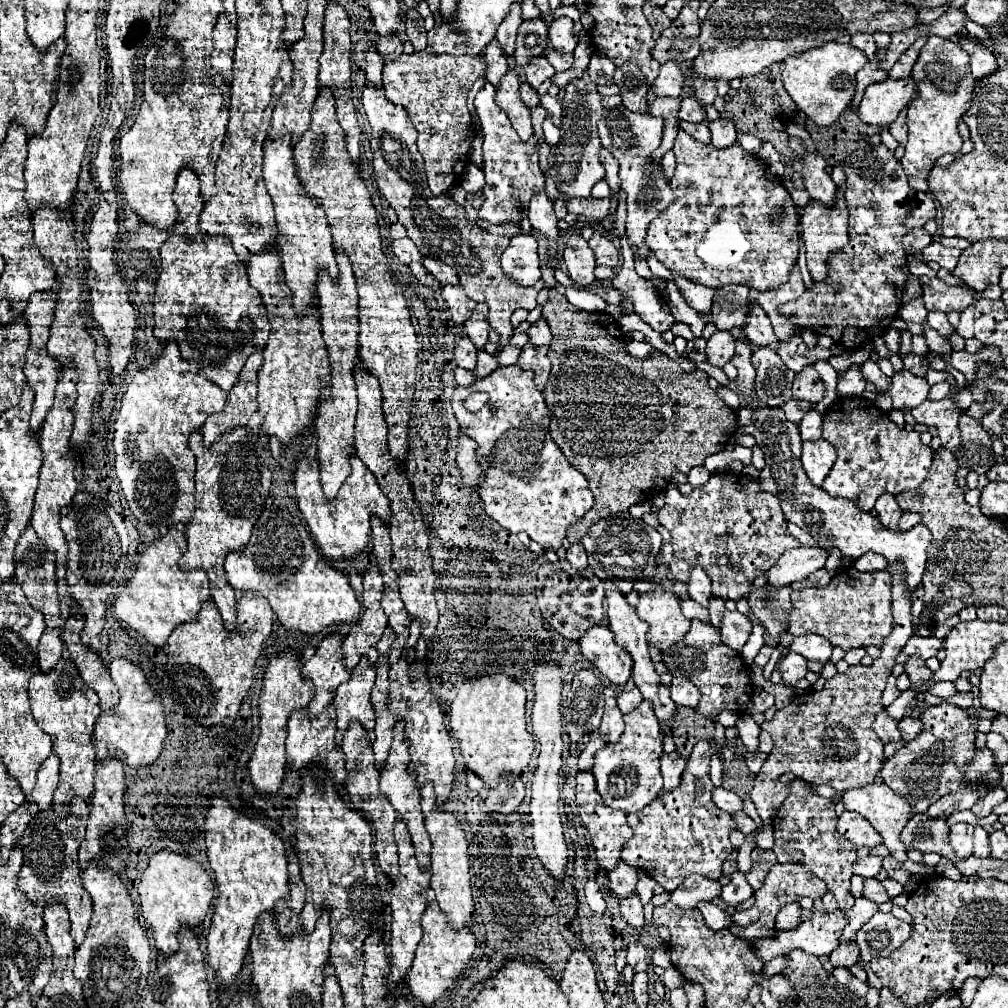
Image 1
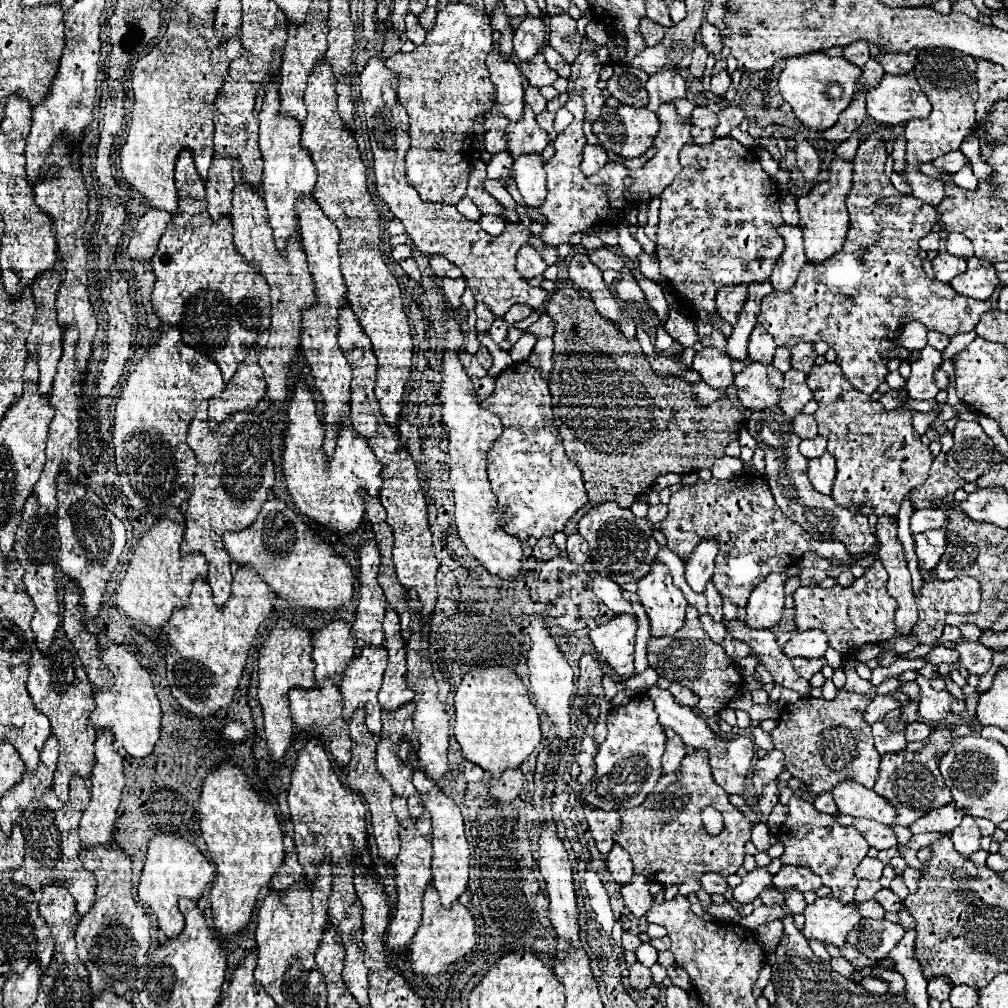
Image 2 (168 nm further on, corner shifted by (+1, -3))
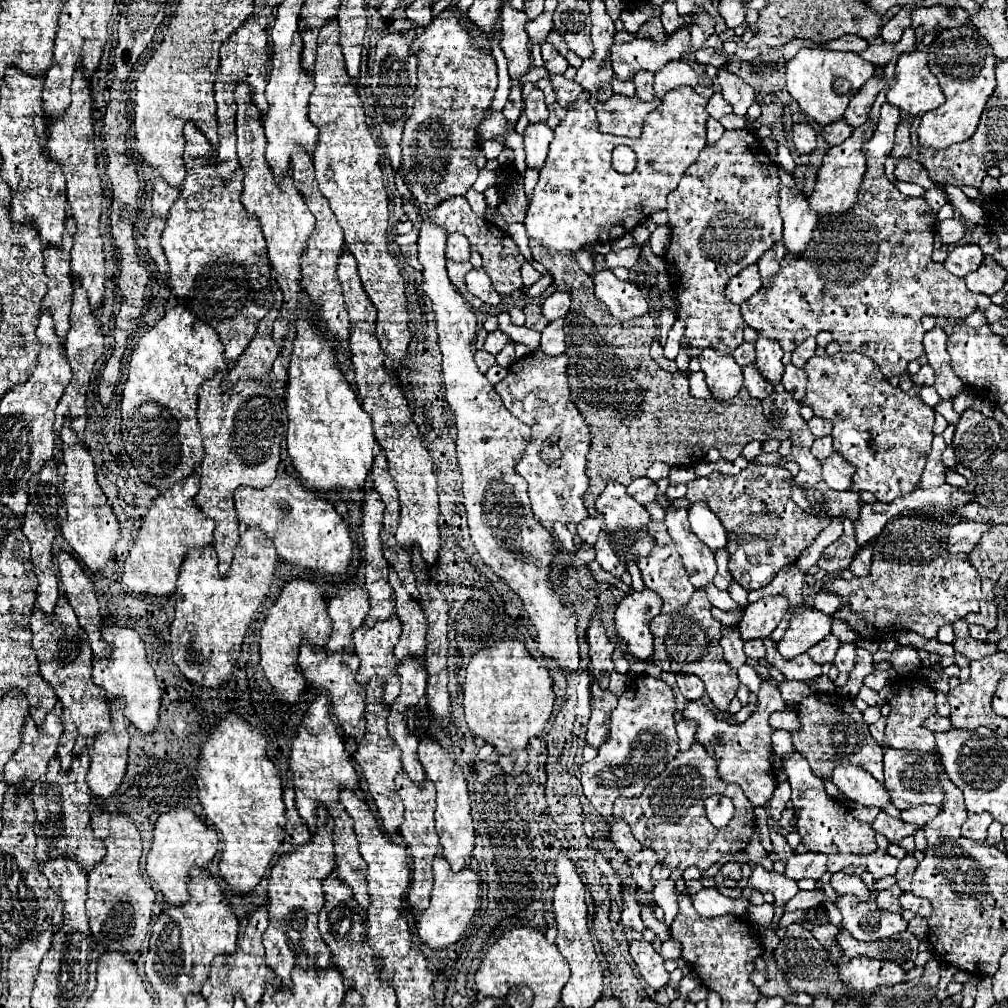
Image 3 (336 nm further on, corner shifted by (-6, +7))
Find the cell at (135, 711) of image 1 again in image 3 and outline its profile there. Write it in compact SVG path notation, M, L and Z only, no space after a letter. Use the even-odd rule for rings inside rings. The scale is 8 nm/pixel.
M102 627L102 637L110 645L112 653L106 657L92 657L92 681L102 687L112 697L124 697L124 715L144 733L152 733L158 725L158 709L160 709L160 687L156 683L154 669L146 659L144 641L140 639L138 631L128 627Z

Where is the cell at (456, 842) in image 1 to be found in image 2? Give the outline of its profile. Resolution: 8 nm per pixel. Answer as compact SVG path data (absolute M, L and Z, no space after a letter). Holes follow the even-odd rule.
M421 769L415 771L413 783L417 791L421 793L425 809L431 813L431 823L433 823L433 887L441 895L441 905L443 907L453 907L453 903L459 899L459 895L467 889L469 881L469 843L465 837L463 829L463 817L459 807L449 799L431 779L425 777Z

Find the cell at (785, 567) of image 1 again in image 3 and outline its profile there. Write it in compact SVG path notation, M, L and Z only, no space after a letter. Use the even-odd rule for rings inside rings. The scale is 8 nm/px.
M772 595L772 597L764 597L756 603L750 603L744 609L744 615L738 623L738 633L740 633L742 641L770 637L772 631L782 621L788 607L790 607L790 603L784 595Z

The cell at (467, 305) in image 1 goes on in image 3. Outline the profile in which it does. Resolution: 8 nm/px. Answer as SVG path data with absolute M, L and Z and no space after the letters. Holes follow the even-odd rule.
M446 261L446 269L448 269L448 277L450 277L450 281L454 283L454 287L456 287L462 295L468 295L468 289L466 289L466 285L464 285L464 275L472 269L470 261L464 261L464 263Z

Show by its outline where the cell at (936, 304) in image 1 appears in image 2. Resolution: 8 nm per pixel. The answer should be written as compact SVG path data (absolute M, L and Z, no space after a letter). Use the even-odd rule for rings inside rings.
M869 135L859 145L855 159L853 159L853 187L847 195L847 209L849 209L849 235L845 239L845 245L841 251L825 259L823 265L805 263L803 271L799 273L799 279L795 287L787 293L773 291L771 295L763 297L759 323L773 335L777 345L793 347L801 341L817 343L825 341L831 349L837 353L837 363L843 369L845 379L859 391L871 395L877 391L877 387L885 381L889 369L885 365L887 351L897 347L897 335L899 327L903 327L907 321L921 321L929 329L935 329L943 335L959 335L975 329L975 323L979 323L981 315L991 311L993 307L989 301L971 299L965 295L959 295L951 289L949 283L941 283L937 279L929 279L921 267L921 259L917 257L919 247L917 239L927 235L931 227L937 223L937 211L935 207L915 199L913 195L899 193L889 177L885 175L885 143L879 135Z

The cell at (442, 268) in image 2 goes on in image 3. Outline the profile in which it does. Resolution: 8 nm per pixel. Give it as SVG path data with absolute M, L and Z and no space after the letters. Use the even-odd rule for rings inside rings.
M460 233L448 235L448 245L446 245L446 257L452 261L466 261L470 259L470 243L466 237Z

